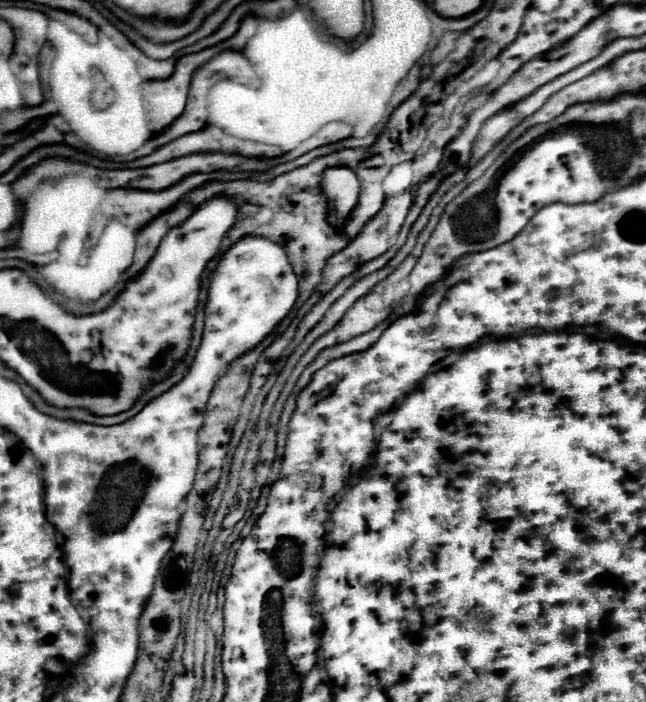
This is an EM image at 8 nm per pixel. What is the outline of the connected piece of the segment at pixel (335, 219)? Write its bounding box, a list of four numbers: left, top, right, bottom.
[322,166,360,226]

